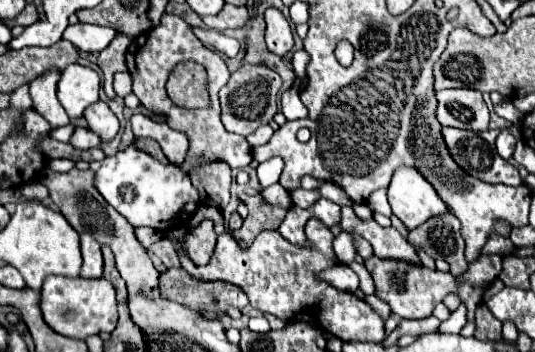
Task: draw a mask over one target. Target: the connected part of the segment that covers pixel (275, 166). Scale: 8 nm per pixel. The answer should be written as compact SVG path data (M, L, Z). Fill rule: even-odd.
M273 157L261 163L256 171L262 189L271 186L279 181L284 168L284 161L280 157Z

